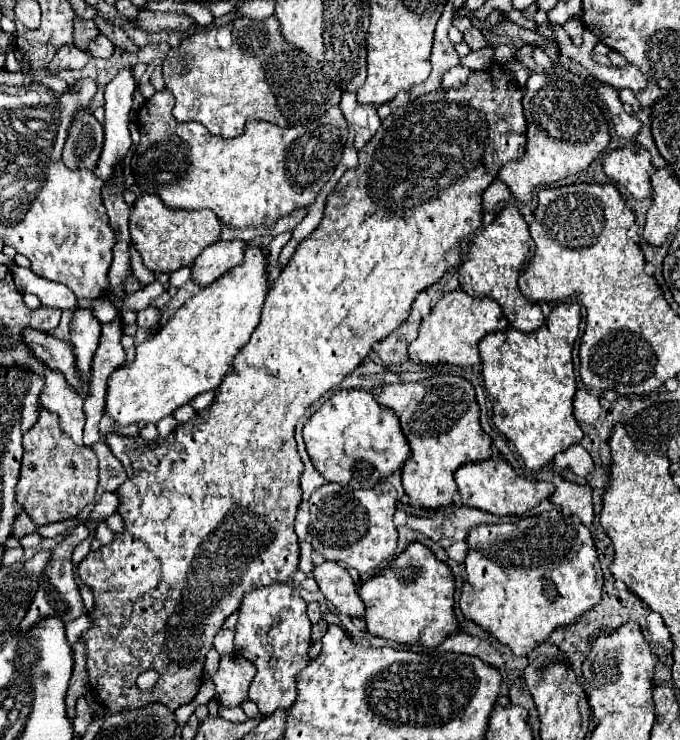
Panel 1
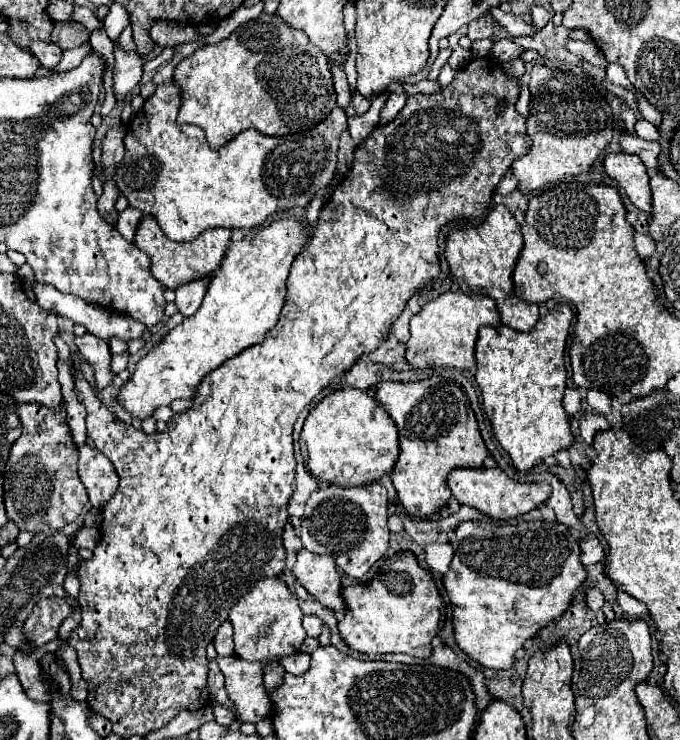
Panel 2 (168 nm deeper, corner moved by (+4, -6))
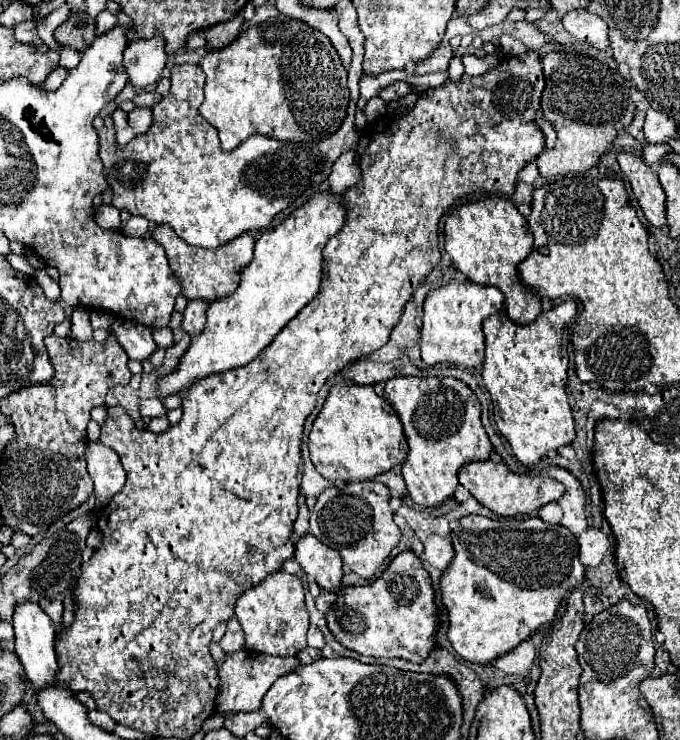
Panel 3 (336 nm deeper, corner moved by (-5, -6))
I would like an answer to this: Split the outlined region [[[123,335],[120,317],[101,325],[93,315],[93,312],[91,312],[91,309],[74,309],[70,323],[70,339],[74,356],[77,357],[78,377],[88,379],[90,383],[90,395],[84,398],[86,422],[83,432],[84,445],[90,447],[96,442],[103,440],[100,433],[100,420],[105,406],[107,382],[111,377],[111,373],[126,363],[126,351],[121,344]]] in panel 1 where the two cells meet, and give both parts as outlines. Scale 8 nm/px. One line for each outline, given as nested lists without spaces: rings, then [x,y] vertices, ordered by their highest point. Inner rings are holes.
[[[88,308],[74,309],[70,323],[70,339],[77,357],[78,377],[89,379],[91,363],[99,345],[102,325]]]
[[[121,319],[102,324],[99,345],[91,363],[90,395],[84,398],[86,422],[83,432],[84,445],[92,446],[102,441],[100,420],[105,406],[107,382],[111,373],[126,363],[126,351],[121,344],[124,332]]]

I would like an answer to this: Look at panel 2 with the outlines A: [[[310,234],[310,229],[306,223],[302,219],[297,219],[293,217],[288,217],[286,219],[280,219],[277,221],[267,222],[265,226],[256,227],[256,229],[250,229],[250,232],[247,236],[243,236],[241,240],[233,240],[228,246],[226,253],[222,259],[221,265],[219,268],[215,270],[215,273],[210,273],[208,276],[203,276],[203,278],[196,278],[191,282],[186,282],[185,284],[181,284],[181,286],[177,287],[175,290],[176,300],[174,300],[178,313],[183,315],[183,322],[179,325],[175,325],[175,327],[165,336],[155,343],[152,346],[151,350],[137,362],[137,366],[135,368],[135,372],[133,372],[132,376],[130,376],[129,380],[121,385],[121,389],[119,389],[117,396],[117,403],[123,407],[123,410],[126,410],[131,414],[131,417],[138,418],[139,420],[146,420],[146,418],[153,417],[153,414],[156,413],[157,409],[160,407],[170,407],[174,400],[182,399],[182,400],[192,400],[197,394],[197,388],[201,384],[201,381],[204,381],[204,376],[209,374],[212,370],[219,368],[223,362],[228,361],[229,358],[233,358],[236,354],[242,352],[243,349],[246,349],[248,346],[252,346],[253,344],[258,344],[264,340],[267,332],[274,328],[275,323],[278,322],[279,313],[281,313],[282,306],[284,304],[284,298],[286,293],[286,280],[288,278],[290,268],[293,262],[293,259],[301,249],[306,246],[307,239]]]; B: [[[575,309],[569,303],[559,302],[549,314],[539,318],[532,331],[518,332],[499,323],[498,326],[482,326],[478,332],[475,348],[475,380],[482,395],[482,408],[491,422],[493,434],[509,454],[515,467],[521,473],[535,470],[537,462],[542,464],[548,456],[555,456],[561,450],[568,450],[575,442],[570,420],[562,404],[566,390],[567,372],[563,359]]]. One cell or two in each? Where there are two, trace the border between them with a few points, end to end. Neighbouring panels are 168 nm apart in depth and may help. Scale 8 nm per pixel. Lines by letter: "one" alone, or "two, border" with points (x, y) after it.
A: two, border (214, 273), (199, 307), (189, 316), (184, 317)
B: one

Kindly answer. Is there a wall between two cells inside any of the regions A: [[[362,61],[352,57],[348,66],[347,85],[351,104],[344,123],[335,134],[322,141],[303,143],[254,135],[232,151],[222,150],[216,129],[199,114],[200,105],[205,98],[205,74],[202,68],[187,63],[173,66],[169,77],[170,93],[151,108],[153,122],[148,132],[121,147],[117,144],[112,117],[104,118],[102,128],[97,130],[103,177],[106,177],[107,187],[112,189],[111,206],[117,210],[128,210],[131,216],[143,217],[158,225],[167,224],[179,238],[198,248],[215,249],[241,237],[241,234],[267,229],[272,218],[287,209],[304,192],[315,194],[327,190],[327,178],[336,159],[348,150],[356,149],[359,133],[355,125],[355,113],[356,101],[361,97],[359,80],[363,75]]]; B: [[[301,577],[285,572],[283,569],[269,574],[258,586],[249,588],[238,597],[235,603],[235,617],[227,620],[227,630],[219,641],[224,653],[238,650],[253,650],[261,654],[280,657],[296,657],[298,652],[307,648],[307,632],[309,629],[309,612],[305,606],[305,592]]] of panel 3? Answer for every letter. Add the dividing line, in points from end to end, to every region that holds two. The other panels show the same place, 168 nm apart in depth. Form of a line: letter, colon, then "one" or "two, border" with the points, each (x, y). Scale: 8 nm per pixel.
A: one
B: two, border (235, 616), (243, 632), (245, 646)

